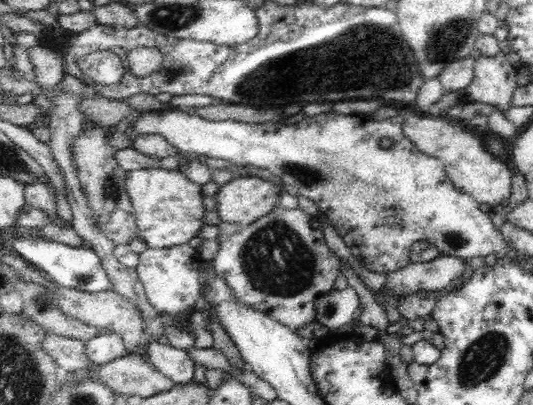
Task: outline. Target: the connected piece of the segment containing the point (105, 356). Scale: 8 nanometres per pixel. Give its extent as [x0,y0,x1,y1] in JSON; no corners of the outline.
[85,328,127,365]

